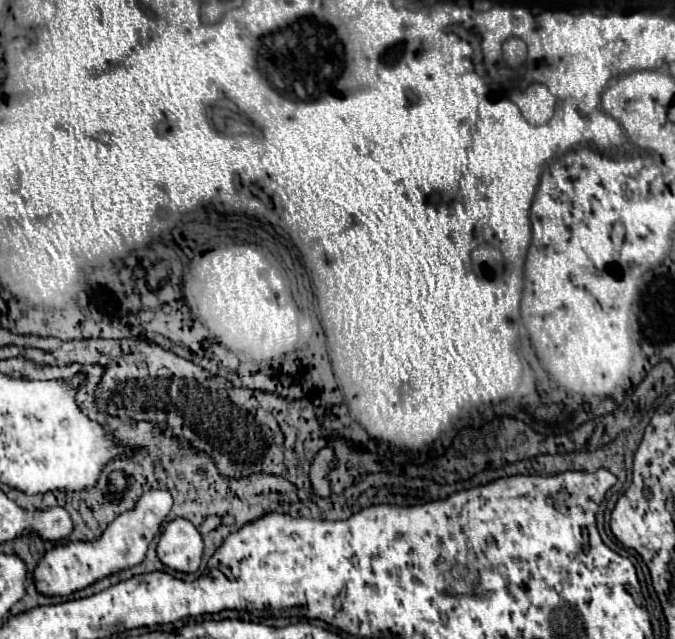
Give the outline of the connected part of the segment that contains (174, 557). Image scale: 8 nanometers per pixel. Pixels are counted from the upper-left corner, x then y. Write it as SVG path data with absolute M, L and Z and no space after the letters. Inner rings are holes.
M184 518L168 522L160 534L156 554L160 562L178 572L196 572L202 560L204 542L200 532Z

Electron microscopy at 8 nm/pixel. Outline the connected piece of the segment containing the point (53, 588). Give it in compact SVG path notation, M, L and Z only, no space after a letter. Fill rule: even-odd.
M150 490L142 494L136 508L120 514L106 532L94 542L70 542L66 546L54 546L46 552L35 568L36 588L46 596L66 596L82 590L96 580L110 576L122 568L136 566L144 560L148 544L158 534L160 524L172 510L172 496L168 490Z

